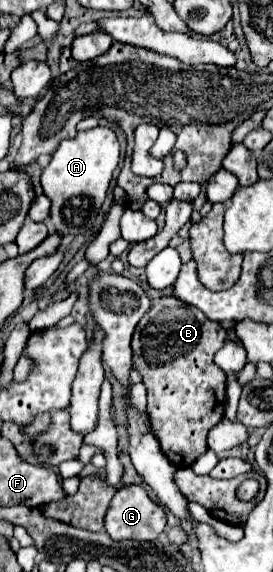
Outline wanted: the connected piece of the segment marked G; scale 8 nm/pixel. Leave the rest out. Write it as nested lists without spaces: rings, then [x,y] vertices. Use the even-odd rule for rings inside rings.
[[[130,484],[130,486],[122,486],[122,488],[116,490],[116,494],[114,494],[112,502],[110,502],[110,508],[106,512],[104,524],[106,524],[106,532],[114,540],[146,540],[146,542],[154,542],[166,530],[166,510],[164,510],[164,506],[152,502],[142,486]]]

